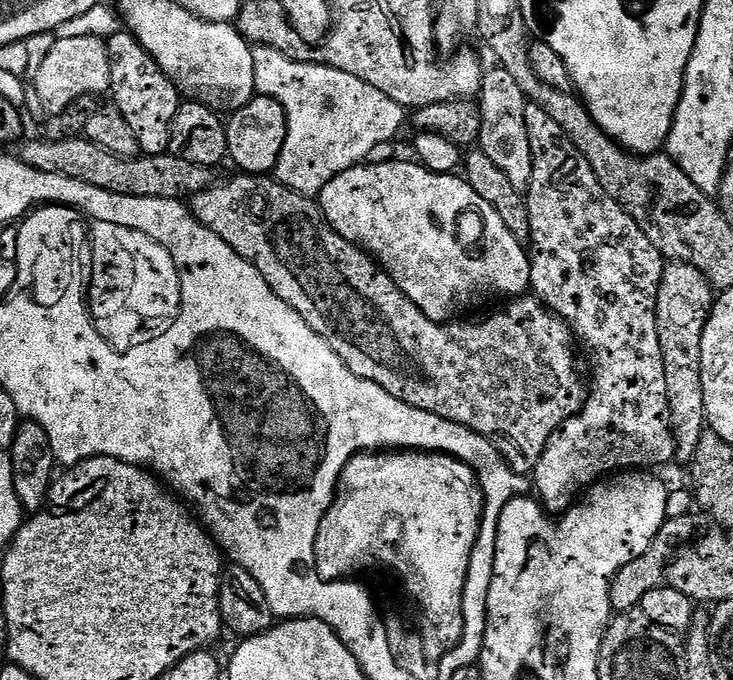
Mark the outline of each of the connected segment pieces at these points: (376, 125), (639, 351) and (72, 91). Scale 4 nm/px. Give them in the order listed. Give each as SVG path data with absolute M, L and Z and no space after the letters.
M263 46L253 47L252 53L257 93L277 100L286 114L286 142L274 176L291 192L316 198L330 178L338 178L357 164L390 164L397 159L391 140L404 120L406 124L406 109L394 98L386 98L382 90L374 90L362 78L334 70L329 64L294 62Z
M531 102L526 106L526 134L530 138L530 154L534 162L530 186L526 193L528 213L530 214L530 234L532 235L530 241L532 262L530 288L555 316L560 316L571 326L573 337L579 343L581 340L592 351L592 380L590 376L590 391L588 399L584 401L584 409L577 416L571 416L570 419L565 420L564 425L558 430L554 430L550 442L546 442L546 450L542 454L542 458L534 469L534 477L536 476L534 492L536 488L535 495L540 503L549 513L563 514L577 503L581 493L605 479L606 474L619 474L625 470L660 470L656 468L676 460L676 443L670 426L670 410L666 402L666 370L662 366L662 346L658 346L658 330L656 329L656 299L666 261L654 246L654 242L650 242L650 238L646 238L646 234L642 234L638 222L634 222L634 218L630 218L630 214L626 214L626 210L622 206L618 206L618 202L614 202L614 198L610 198L610 194L606 194L602 182L598 182L594 170L590 170L590 162L586 162L586 158L580 153L578 146L574 146L574 142L570 142L570 138L566 138L566 130L562 130L562 126L558 126L558 122L554 122L554 118L550 118L550 114L546 114L546 110L542 110L542 106Z
M98 37L56 39L50 46L50 54L42 61L42 67L34 74L34 87L38 99L48 116L57 116L83 96L100 98L112 86L108 45Z

